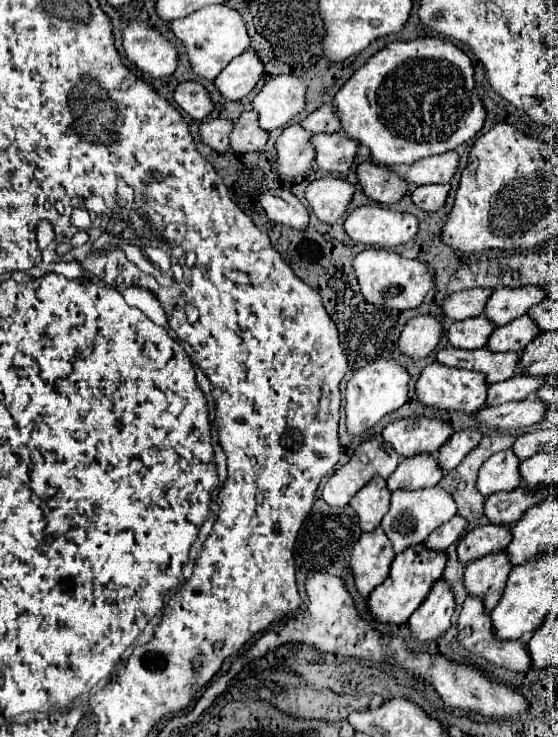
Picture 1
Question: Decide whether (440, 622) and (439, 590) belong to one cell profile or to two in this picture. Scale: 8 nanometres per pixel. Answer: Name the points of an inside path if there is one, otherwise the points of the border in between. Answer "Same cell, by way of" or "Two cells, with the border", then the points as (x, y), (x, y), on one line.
Same cell, by way of (442, 603)

